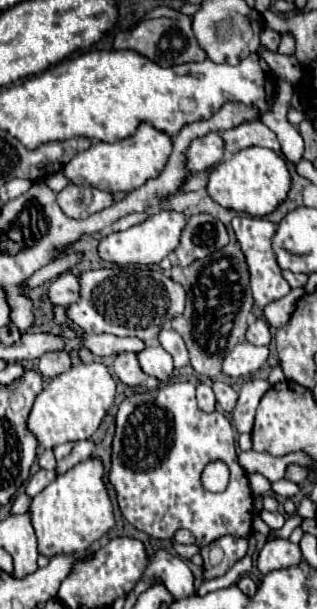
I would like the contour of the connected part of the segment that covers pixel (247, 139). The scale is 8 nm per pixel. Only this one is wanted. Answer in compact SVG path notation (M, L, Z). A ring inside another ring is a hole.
M260 120L246 122L234 130L226 130L222 138L224 138L224 152L228 158L248 146L264 146L264 148L280 152L280 142L276 134Z

